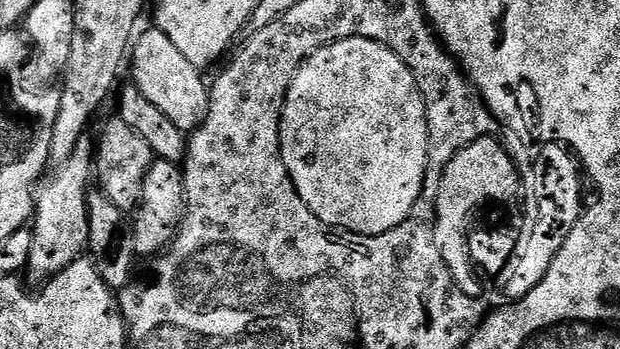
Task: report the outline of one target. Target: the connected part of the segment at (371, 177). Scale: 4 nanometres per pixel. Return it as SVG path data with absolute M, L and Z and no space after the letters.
M354 37L338 41L332 45L321 47L315 54L308 57L307 62L295 72L287 98L283 104L281 127L281 159L285 163L285 171L289 171L289 179L293 179L293 187L297 187L297 195L321 219L321 223L336 230L348 233L361 234L364 237L376 237L385 231L393 231L411 213L417 199L423 193L424 175L427 174L428 163L428 115L425 111L424 97L417 87L416 77L405 63L402 63L395 52L373 39Z

